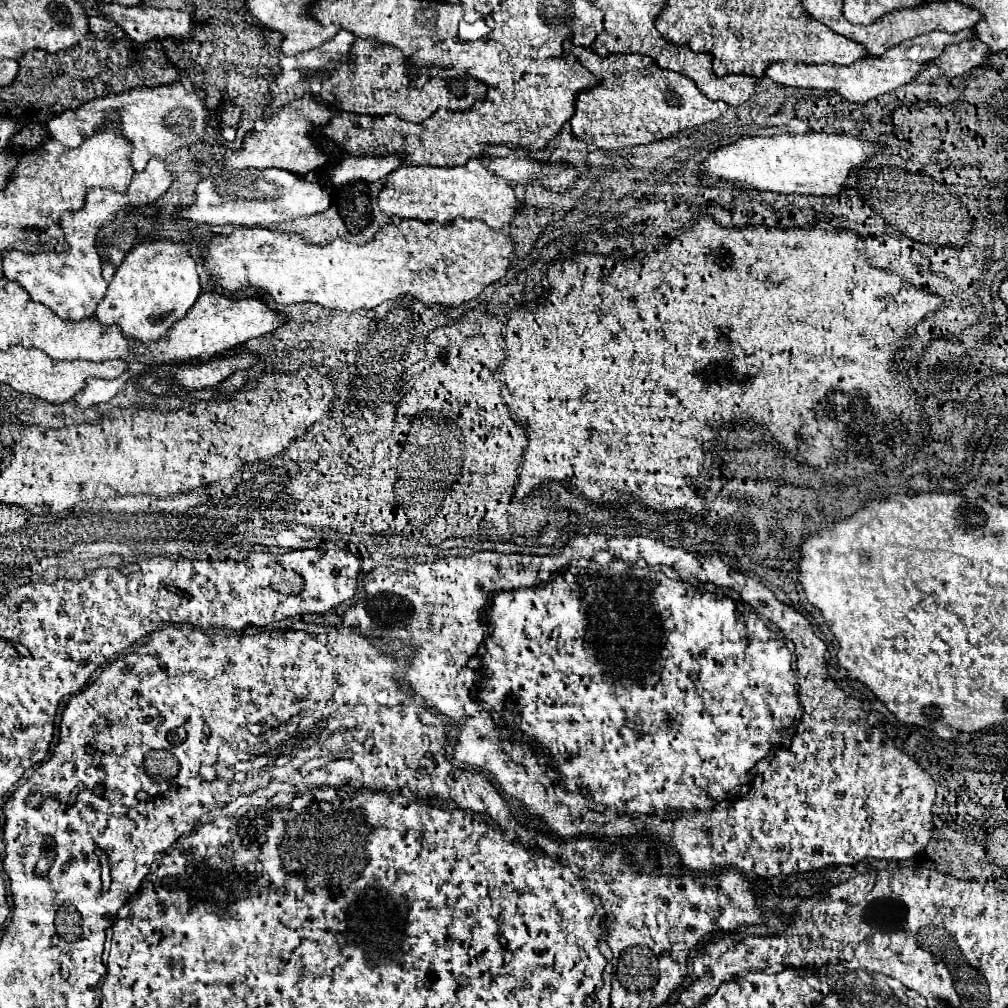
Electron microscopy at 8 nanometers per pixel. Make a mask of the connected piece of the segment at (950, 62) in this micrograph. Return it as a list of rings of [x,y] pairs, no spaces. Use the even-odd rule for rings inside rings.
[[[972,37],[968,41],[944,47],[942,55],[936,57],[932,65],[940,67],[940,75],[952,79],[952,77],[968,73],[972,67],[986,65],[990,53],[992,51],[988,45],[984,45],[978,37]]]

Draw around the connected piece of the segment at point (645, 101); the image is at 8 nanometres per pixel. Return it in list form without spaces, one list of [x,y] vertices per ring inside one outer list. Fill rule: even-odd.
[[[570,47],[568,53],[576,55],[576,59],[580,59],[580,63],[588,71],[592,71],[594,75],[602,75],[602,81],[594,89],[582,91],[576,97],[576,113],[570,119],[572,133],[578,139],[582,139],[584,143],[592,143],[592,145],[602,147],[602,149],[646,145],[646,143],[654,143],[654,141],[660,141],[660,139],[670,139],[672,135],[676,135],[678,131],[684,131],[688,127],[702,125],[702,123],[708,123],[708,121],[716,121],[728,109],[728,105],[724,101],[710,101],[708,97],[704,97],[698,91],[698,87],[694,85],[692,79],[686,79],[684,75],[678,75],[674,71],[658,69],[652,63],[652,59],[648,59],[644,55],[628,53],[628,55],[600,57],[590,47]],[[642,69],[648,71],[646,77],[642,75]]]

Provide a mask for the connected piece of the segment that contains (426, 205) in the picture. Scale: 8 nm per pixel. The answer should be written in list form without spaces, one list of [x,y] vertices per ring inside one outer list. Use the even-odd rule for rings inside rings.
[[[470,159],[464,167],[450,167],[450,169],[446,169],[446,167],[414,167],[414,165],[408,167],[408,165],[402,165],[388,175],[384,189],[380,191],[378,203],[380,203],[380,209],[386,215],[394,215],[394,217],[402,217],[402,219],[420,219],[424,223],[434,221],[434,223],[440,223],[440,225],[450,225],[458,217],[480,219],[492,229],[502,229],[502,227],[510,225],[512,219],[524,207],[524,203],[518,199],[516,191],[510,187],[510,183],[496,177],[496,175],[490,175],[478,159]]]

